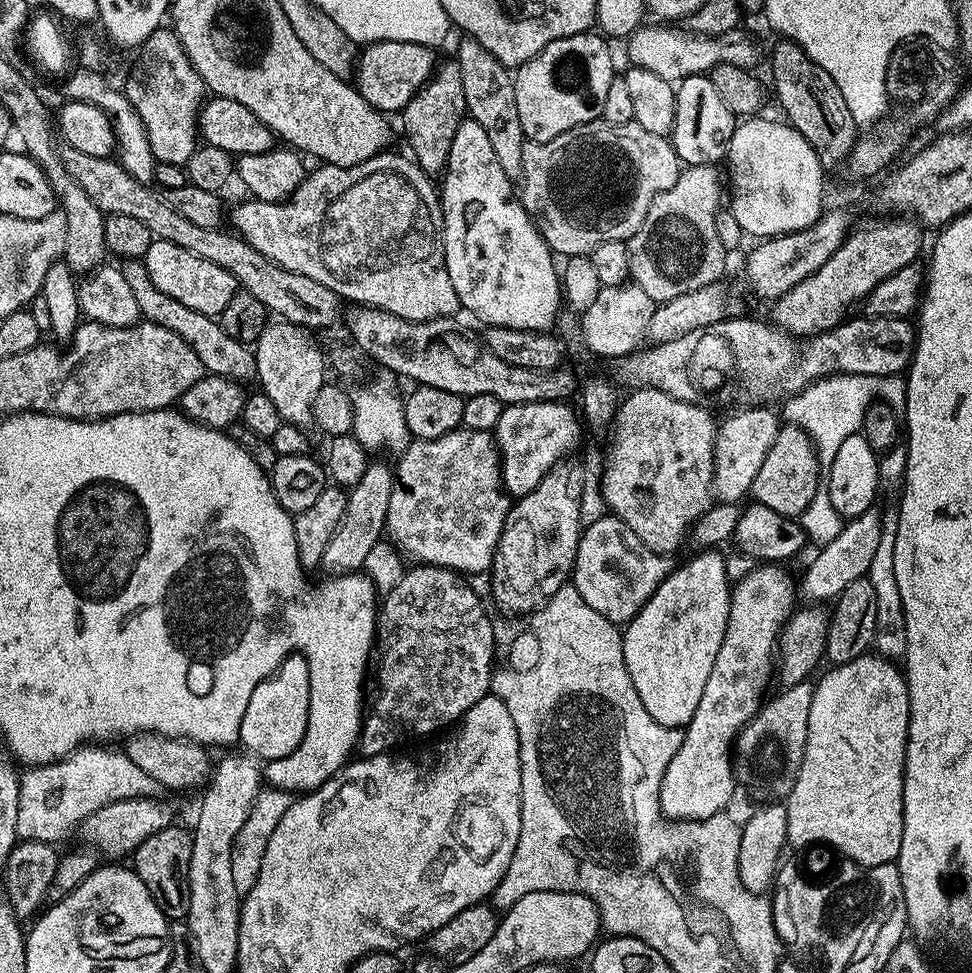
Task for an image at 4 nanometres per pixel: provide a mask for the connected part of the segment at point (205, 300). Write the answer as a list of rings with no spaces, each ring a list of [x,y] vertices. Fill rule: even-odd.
[[[153,239],[150,250],[142,258],[146,270],[150,274],[150,282],[170,294],[170,298],[190,306],[190,310],[198,310],[198,314],[219,317],[222,310],[230,303],[230,298],[238,291],[234,274],[230,270],[222,270],[222,266],[214,266],[214,262],[206,262],[206,258],[198,258],[198,254],[190,254],[190,250],[182,250],[182,246],[174,246],[174,242]]]

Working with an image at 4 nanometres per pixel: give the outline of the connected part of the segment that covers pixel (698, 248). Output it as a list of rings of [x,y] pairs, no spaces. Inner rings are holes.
[[[715,164],[685,167],[678,182],[650,202],[642,226],[626,241],[631,283],[646,290],[657,305],[678,298],[678,294],[702,290],[702,286],[715,284],[723,277],[720,275],[724,272],[726,253],[714,223],[716,213],[722,208],[720,176],[722,180],[721,169]]]

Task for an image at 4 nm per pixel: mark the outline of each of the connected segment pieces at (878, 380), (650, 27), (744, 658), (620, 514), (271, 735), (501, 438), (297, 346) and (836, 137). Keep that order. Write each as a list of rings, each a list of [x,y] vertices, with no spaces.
[[[836,373],[815,380],[810,386],[783,401],[782,416],[793,428],[801,428],[808,435],[808,441],[816,452],[821,469],[827,470],[834,454],[840,449],[842,442],[850,435],[859,433],[864,427],[864,414],[875,402],[890,405],[897,412],[905,406],[905,379],[901,375],[842,375]]]
[[[664,22],[652,23],[656,24],[645,23],[627,37],[627,63],[658,74],[660,78],[671,82],[679,82],[688,76],[711,73],[712,68],[719,64],[752,70],[760,60],[760,48],[744,26],[731,28],[717,36],[701,36],[684,26],[669,26]]]
[[[764,562],[753,572],[748,572],[740,581],[731,585],[730,618],[726,622],[726,638],[722,638],[722,650],[714,658],[714,670],[706,678],[706,690],[702,690],[702,702],[694,710],[694,718],[683,729],[682,746],[678,754],[670,758],[666,774],[662,774],[660,786],[660,812],[665,820],[705,820],[719,816],[732,800],[732,791],[737,791],[736,777],[732,774],[732,749],[736,735],[756,716],[764,691],[768,688],[767,676],[774,672],[774,653],[777,651],[777,640],[784,625],[794,611],[792,603],[798,600],[798,584],[787,572],[787,567],[776,562]]]
[[[637,388],[629,391],[627,395],[619,401],[619,408],[616,417],[610,425],[612,432],[612,445],[608,448],[608,456],[603,457],[602,471],[599,473],[600,493],[604,499],[604,507],[611,515],[626,522],[638,538],[642,540],[652,551],[672,554],[680,543],[685,542],[686,537],[691,533],[694,523],[709,514],[711,504],[714,504],[714,489],[712,486],[712,475],[714,474],[714,450],[716,449],[716,430],[718,427],[717,417],[712,417],[707,407],[703,404],[691,404],[685,400],[674,398],[657,388]]]
[[[292,653],[283,660],[274,675],[255,687],[243,712],[239,743],[245,747],[245,751],[264,762],[288,757],[305,737],[309,706],[309,662],[300,653]]]
[[[539,400],[538,402],[526,402],[525,404],[510,404],[505,405],[500,412],[499,420],[493,429],[492,435],[495,440],[495,445],[498,449],[499,456],[501,458],[501,472],[502,482],[505,491],[514,498],[525,496],[526,494],[534,491],[537,488],[537,484],[540,483],[545,474],[553,467],[553,465],[559,463],[565,456],[566,452],[570,451],[576,444],[578,436],[580,434],[580,428],[582,429],[581,421],[579,420],[577,411],[574,411],[569,407],[570,404],[561,402],[559,400]]]
[[[272,322],[264,333],[256,339],[254,351],[256,354],[255,379],[260,380],[259,391],[265,392],[278,406],[281,421],[307,429],[312,424],[312,403],[314,394],[322,390],[326,382],[326,352],[312,341],[313,333],[299,324],[287,322]]]
[[[783,38],[777,41],[772,48],[772,84],[776,87],[776,100],[780,103],[781,110],[788,115],[785,116],[787,123],[796,128],[798,134],[802,134],[802,138],[810,142],[810,146],[814,146],[814,154],[818,154],[824,169],[832,170],[839,164],[841,167],[852,153],[852,147],[858,139],[858,126],[846,106],[846,98],[842,98],[842,90],[838,90],[834,78],[830,78],[830,74],[826,74],[826,70],[822,70],[822,66],[818,66],[818,62],[814,62],[814,58],[810,58],[806,50],[802,50],[802,46]]]

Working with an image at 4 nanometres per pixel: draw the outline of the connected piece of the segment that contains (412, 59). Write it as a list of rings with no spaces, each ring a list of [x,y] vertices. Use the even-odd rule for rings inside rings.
[[[379,40],[359,53],[354,69],[354,87],[370,102],[370,106],[385,114],[403,113],[404,107],[424,87],[438,67],[437,53],[424,44]]]

